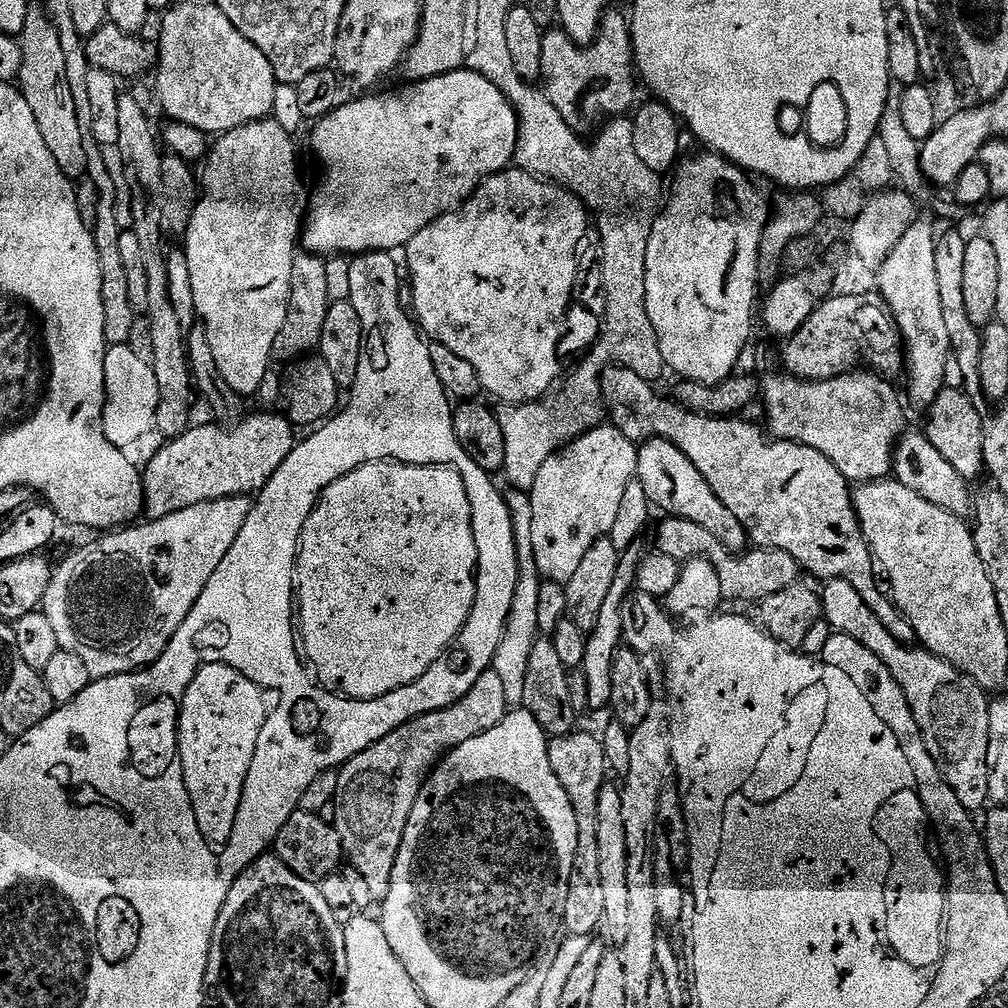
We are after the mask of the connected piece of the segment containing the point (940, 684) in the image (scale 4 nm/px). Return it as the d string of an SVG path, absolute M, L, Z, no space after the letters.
M829 580L823 587L823 619L827 620L833 633L841 632L844 635L849 635L850 638L857 639L868 650L872 650L889 668L890 674L894 676L895 682L898 682L898 686L902 688L902 692L906 696L906 702L909 703L910 710L913 711L914 721L917 723L926 750L931 758L934 758L938 770L944 775L944 781L952 787L958 802L962 802L964 809L969 814L976 814L976 811L983 804L989 803L990 794L990 774L987 768L988 747L990 746L989 693L977 680L970 678L965 672L959 672L954 665L938 658L927 648L906 644L894 634L890 634L890 630L886 630L886 626L882 626L878 614L874 614L874 610L870 606L866 606L862 594L858 594L858 590L854 590L850 581Z

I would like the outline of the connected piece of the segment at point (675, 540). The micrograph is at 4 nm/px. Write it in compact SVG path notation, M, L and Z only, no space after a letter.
M665 517L658 528L657 551L679 562L693 559L705 559L716 568L722 585L722 598L759 602L772 594L778 594L788 586L797 583L800 567L796 559L784 550L777 548L752 548L745 553L734 553L727 550L710 531L682 518Z

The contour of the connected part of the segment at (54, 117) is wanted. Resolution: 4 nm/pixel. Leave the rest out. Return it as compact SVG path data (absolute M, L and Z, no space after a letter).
M29 7L26 26L22 26L18 39L22 50L22 70L18 77L20 93L26 98L26 106L30 106L30 111L34 113L34 122L38 122L38 131L50 149L50 154L54 154L54 162L58 162L69 180L79 181L79 176L83 177L87 170L85 147L82 146L82 126L78 126L78 110L74 106L74 94L70 94L70 78L66 74L62 38L47 8Z

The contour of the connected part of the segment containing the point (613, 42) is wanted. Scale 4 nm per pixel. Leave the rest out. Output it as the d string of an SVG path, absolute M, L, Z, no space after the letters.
M616 11L604 13L596 39L587 46L576 44L559 26L545 31L542 38L542 90L550 98L550 102L554 102L554 110L558 110L558 114L566 118L568 125L581 134L588 134L592 127L595 129L603 125L609 118L620 118L631 113L637 103L638 73L632 55L630 20L625 13L623 16Z

